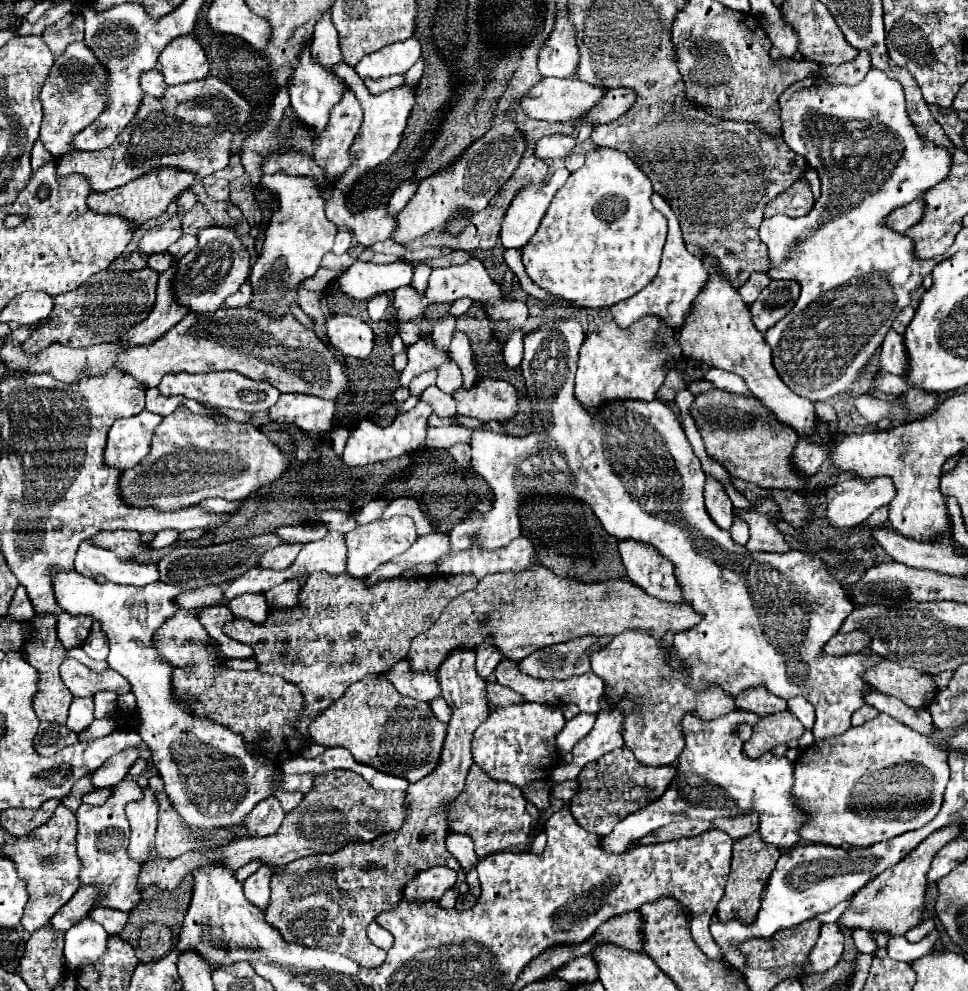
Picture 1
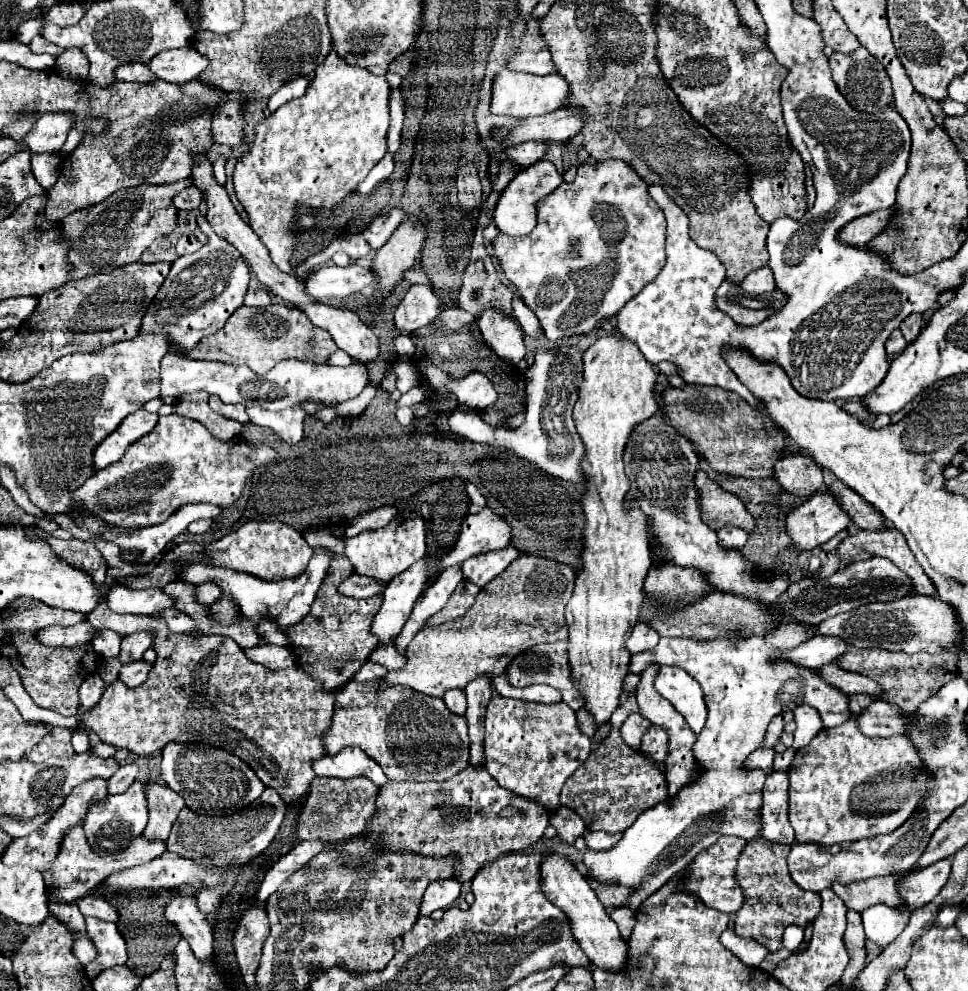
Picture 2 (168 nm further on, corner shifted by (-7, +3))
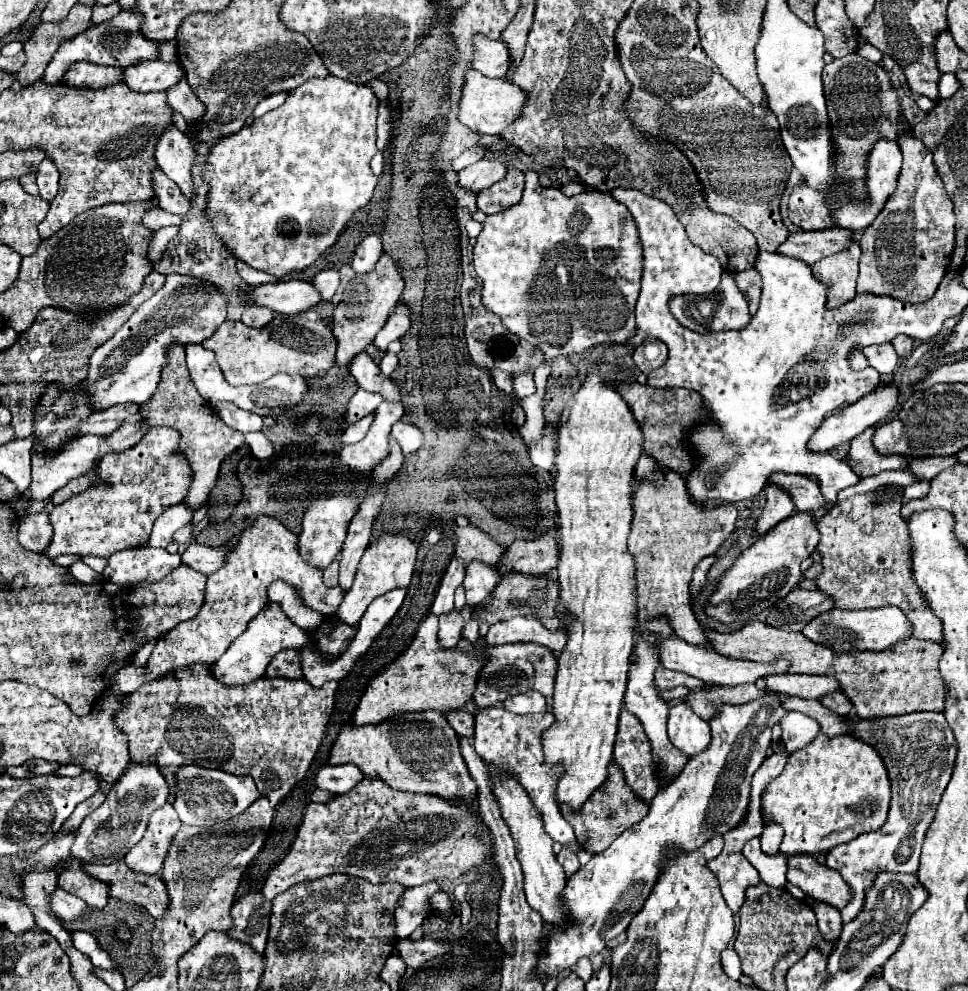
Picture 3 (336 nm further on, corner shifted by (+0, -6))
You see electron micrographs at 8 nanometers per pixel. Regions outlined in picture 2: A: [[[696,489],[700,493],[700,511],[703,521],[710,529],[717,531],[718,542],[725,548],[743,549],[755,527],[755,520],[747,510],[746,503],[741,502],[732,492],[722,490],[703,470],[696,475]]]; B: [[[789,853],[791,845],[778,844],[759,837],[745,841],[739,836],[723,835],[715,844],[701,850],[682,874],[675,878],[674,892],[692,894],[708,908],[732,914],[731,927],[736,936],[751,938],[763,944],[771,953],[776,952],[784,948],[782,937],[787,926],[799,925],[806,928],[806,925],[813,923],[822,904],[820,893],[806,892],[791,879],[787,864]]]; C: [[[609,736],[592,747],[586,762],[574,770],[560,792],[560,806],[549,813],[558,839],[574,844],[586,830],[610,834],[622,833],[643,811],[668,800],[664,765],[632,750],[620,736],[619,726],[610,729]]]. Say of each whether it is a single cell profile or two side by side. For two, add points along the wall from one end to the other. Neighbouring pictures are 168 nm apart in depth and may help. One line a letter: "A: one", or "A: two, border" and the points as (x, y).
A: two, border (716, 530), (723, 524), (734, 524), (749, 535)
B: two, border (746, 841), (734, 869), (735, 880), (743, 901), (732, 915)
C: two, border (560, 805), (566, 805), (572, 809), (582, 820), (586, 829)

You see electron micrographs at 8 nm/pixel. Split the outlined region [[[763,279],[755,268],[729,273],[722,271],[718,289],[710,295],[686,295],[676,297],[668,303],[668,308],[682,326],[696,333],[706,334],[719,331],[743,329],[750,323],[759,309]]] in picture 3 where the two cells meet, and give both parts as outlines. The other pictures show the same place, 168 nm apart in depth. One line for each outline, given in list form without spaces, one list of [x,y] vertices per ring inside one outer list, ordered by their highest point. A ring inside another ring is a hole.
[[[755,268],[733,273],[735,283],[740,293],[743,293],[749,306],[750,315],[756,315],[762,292],[763,279]]]
[[[722,271],[721,282],[714,293],[710,295],[686,295],[676,297],[668,303],[668,308],[682,326],[696,333],[706,334],[719,331],[743,329],[750,323],[752,316],[743,293],[740,293],[733,273]]]

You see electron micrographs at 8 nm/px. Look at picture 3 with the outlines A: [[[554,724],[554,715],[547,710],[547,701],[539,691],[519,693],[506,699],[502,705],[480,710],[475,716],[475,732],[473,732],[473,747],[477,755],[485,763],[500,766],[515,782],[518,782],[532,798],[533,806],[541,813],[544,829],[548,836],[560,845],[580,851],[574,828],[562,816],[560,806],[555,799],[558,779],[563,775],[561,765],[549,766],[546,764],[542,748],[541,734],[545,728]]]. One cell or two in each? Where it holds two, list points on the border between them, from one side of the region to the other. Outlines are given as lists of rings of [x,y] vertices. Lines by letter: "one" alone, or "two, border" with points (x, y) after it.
A: two, border (502, 705), (518, 713), (546, 710)

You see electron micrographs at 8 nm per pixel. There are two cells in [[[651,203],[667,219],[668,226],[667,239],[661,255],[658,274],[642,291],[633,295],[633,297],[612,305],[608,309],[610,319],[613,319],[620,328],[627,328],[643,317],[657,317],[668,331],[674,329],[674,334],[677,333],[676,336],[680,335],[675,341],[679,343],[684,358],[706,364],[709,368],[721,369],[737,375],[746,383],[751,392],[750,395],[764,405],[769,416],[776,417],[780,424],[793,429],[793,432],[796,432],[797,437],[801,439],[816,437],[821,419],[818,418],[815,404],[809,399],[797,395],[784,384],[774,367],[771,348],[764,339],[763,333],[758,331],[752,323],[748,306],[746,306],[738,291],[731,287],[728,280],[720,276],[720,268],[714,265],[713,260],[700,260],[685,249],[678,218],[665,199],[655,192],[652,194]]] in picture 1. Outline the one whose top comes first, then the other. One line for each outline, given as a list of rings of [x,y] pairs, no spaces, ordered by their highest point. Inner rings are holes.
[[[658,193],[652,194],[652,206],[664,215],[667,219],[667,239],[664,244],[659,265],[658,274],[653,281],[649,283],[642,291],[624,299],[608,309],[610,319],[613,319],[620,328],[627,328],[636,321],[646,316],[655,316],[661,320],[662,324],[670,331],[674,329],[674,334],[678,333],[684,325],[687,325],[687,318],[693,303],[696,302],[698,294],[704,289],[704,285],[709,280],[709,272],[704,266],[703,260],[692,256],[685,249],[683,238],[681,237],[680,225],[678,218],[673,213],[670,205]]]
[[[703,260],[703,263],[709,272],[709,280],[689,311],[687,325],[679,329],[676,335],[680,335],[675,341],[680,345],[682,356],[706,364],[709,368],[737,375],[746,383],[750,395],[764,405],[769,416],[776,417],[780,424],[793,429],[801,439],[816,437],[821,419],[818,418],[815,404],[784,384],[774,367],[771,348],[763,333],[752,323],[748,306],[738,291],[720,276],[720,268],[714,265],[713,260]]]

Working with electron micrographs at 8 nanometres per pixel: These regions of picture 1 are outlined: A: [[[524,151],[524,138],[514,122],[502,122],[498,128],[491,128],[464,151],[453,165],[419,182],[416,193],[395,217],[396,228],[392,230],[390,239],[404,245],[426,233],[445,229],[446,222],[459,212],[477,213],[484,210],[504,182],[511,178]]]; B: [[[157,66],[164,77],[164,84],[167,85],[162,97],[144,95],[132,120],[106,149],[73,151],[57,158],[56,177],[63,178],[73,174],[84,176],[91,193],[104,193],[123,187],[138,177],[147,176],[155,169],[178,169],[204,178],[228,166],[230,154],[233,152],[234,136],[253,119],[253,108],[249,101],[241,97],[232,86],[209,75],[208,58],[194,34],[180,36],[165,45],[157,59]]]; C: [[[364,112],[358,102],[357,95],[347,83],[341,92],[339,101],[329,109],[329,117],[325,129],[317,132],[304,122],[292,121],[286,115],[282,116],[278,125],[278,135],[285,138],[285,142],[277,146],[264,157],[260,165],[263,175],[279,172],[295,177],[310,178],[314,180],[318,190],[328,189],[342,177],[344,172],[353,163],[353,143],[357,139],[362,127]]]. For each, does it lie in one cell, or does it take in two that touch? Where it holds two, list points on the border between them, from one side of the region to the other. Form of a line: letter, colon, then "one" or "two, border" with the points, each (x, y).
A: one
B: two, border (209, 76), (188, 81), (167, 86)
C: one

